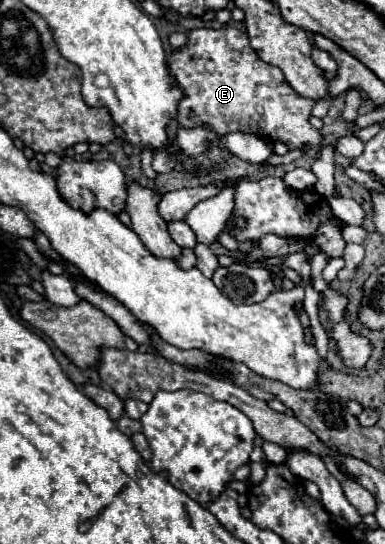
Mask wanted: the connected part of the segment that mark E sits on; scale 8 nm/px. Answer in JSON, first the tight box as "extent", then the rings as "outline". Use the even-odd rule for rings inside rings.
{"extent":[169,26,321,148],"outline":[[[225,26],[219,30],[211,30],[211,28],[191,30],[187,38],[189,38],[187,46],[183,50],[173,52],[169,58],[169,74],[175,76],[177,86],[183,90],[183,98],[179,100],[177,106],[179,126],[183,128],[207,126],[217,134],[249,132],[249,134],[259,134],[269,142],[283,140],[289,144],[289,148],[297,148],[303,144],[311,148],[321,144],[321,132],[309,124],[309,116],[311,116],[311,108],[315,106],[315,100],[295,94],[295,90],[285,82],[283,72],[277,66],[271,66],[257,56],[257,52],[249,44],[247,34],[243,34],[237,28]]]}

